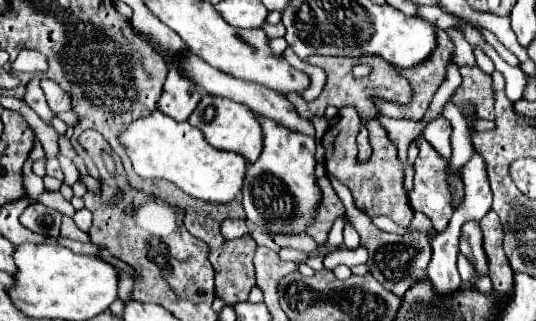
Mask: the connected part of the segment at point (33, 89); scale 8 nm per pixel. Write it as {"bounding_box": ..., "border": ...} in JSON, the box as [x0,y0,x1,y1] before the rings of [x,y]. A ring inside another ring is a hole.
{"bounding_box":[24,79,54,125],"border":[[[34,79],[34,81],[28,83],[24,101],[26,101],[30,109],[34,109],[34,111],[40,115],[40,119],[42,119],[44,123],[52,125],[54,113],[50,111],[48,103],[46,103],[46,99],[44,99],[44,93],[42,93],[42,89],[40,89],[40,79]]]}

